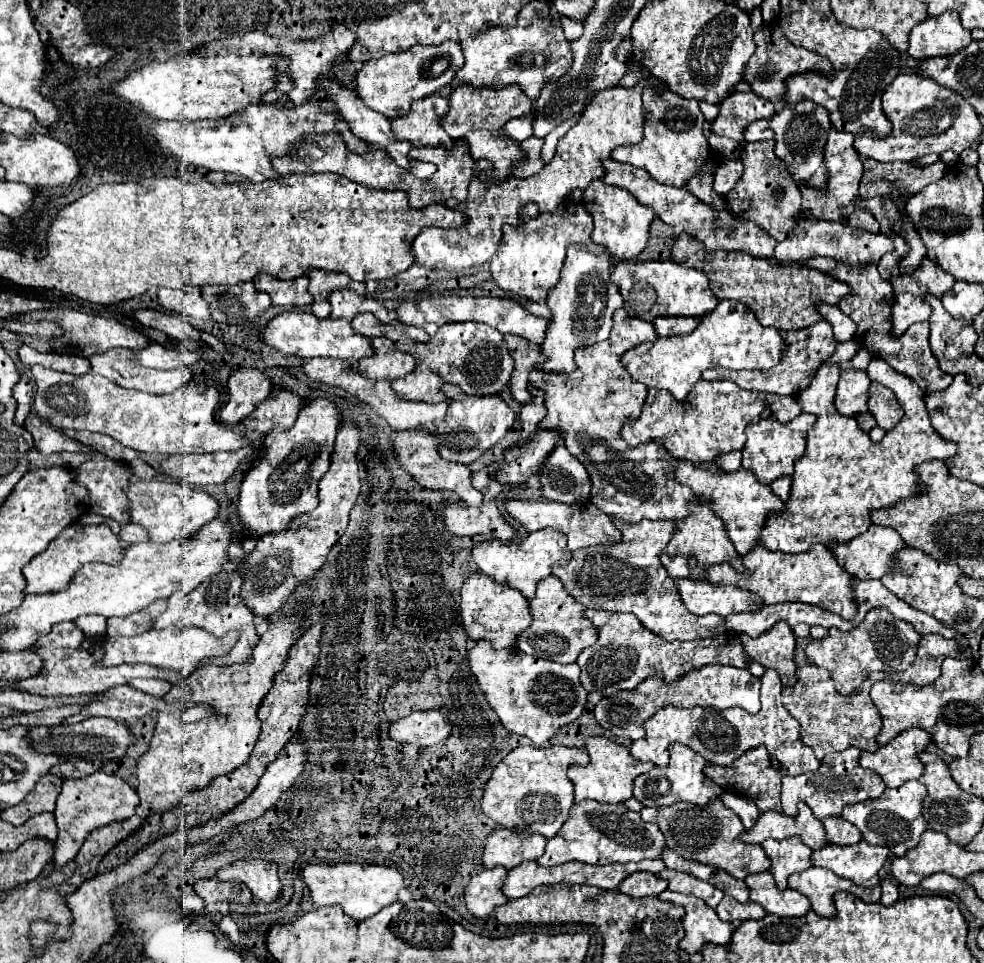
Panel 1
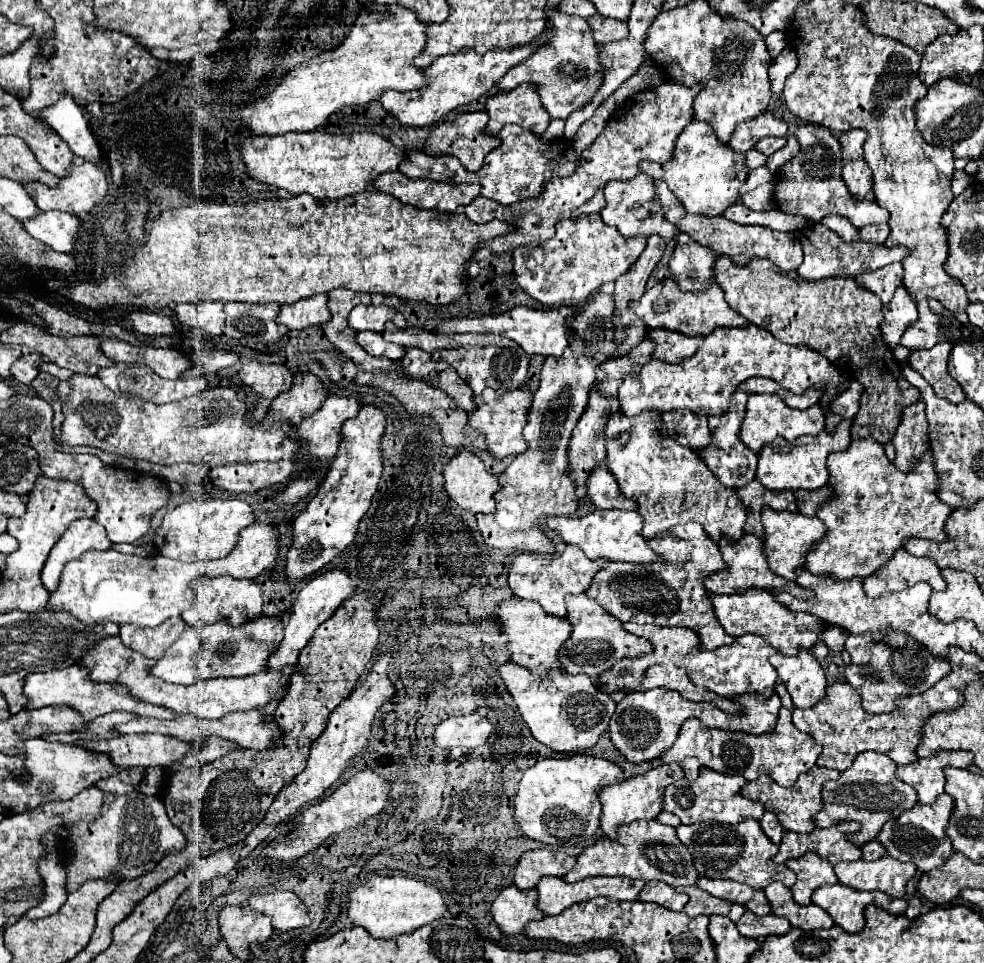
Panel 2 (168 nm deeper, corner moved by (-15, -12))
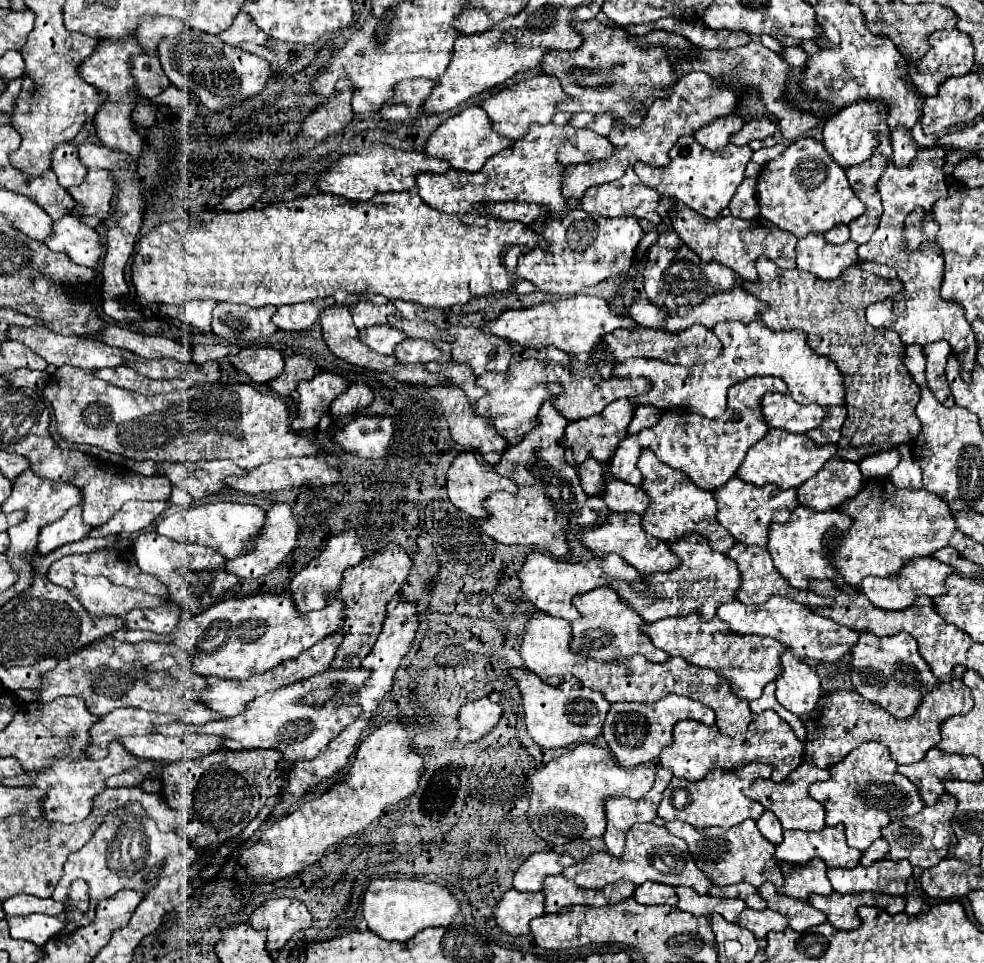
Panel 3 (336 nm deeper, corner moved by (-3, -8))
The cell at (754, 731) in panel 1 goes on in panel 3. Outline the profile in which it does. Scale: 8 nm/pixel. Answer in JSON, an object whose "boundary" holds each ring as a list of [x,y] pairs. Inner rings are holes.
{"boundary":[[[773,709],[763,711],[753,719],[743,739],[731,739],[719,733],[719,729],[707,727],[695,721],[679,721],[673,727],[673,741],[659,753],[661,765],[673,769],[673,775],[687,781],[699,781],[709,769],[737,769],[747,763],[765,763],[773,767],[771,781],[781,783],[799,763],[803,763],[803,743],[787,721],[783,721]]]}

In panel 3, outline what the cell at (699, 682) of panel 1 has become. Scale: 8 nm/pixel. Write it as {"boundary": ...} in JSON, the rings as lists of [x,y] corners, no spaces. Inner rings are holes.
{"boundary":[[[667,695],[655,703],[613,703],[603,723],[603,737],[623,767],[635,767],[659,757],[659,751],[671,743],[673,725],[681,719],[695,719],[705,725],[715,725],[713,709],[687,697]]]}

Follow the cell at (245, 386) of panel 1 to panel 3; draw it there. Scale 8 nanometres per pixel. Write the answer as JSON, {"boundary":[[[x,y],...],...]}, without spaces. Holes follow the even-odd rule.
{"boundary":[[[269,347],[241,349],[241,353],[231,355],[229,361],[237,371],[245,373],[253,383],[269,383],[271,379],[277,379],[283,371],[281,353]]]}

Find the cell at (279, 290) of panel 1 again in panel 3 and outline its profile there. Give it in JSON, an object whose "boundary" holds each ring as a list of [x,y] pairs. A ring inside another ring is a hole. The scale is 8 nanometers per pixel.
{"boundary":[[[331,297],[305,301],[305,303],[283,305],[283,307],[277,309],[277,313],[273,315],[271,321],[283,331],[305,331],[319,319],[321,311],[329,305],[333,305]]]}

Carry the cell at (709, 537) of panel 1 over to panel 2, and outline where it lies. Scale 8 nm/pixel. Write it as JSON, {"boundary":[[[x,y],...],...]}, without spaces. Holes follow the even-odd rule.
{"boundary":[[[743,535],[737,543],[731,543],[729,539],[721,539],[719,551],[721,551],[723,561],[727,563],[729,569],[711,575],[705,581],[707,591],[711,591],[711,593],[743,593],[747,589],[773,589],[773,579],[777,575],[769,569],[767,555],[765,555],[761,539],[757,539],[753,535]]]}

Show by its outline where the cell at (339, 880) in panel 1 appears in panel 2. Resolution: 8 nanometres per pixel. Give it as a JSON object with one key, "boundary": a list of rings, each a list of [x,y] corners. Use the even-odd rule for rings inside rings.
{"boundary":[[[375,875],[367,883],[355,887],[349,893],[349,919],[353,925],[361,925],[375,939],[395,939],[399,935],[409,935],[419,927],[443,917],[447,913],[447,903],[435,885],[427,885],[413,877],[381,877]]]}

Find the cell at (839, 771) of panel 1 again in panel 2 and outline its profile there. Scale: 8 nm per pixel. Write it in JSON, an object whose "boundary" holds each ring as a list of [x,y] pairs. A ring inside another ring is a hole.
{"boundary":[[[863,751],[857,755],[851,769],[843,771],[837,781],[827,781],[823,785],[823,811],[815,815],[817,827],[831,827],[839,821],[857,821],[861,831],[851,837],[851,841],[861,847],[867,841],[877,839],[879,831],[889,819],[897,819],[903,811],[917,805],[915,789],[895,775],[897,765],[883,753]]]}

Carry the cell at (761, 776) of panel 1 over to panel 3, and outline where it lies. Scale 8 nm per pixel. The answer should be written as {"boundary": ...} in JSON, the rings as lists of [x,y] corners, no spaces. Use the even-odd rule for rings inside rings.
{"boundary":[[[801,763],[789,777],[781,783],[773,783],[771,779],[755,779],[753,785],[745,791],[745,795],[753,801],[759,801],[765,809],[773,811],[781,821],[783,829],[799,829],[799,831],[819,831],[825,827],[825,811],[823,805],[809,797],[809,785],[815,781],[827,781],[830,773],[827,769],[811,767],[809,763]]]}

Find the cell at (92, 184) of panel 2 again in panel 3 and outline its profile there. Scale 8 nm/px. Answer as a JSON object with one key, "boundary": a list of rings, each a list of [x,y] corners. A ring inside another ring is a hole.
{"boundary":[[[87,169],[87,175],[81,185],[69,187],[67,193],[75,199],[75,207],[71,209],[75,215],[109,215],[111,199],[115,193],[115,181],[111,181],[111,171]]]}

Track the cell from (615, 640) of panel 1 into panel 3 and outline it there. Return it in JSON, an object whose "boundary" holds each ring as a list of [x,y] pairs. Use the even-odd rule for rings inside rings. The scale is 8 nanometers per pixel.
{"boundary":[[[699,615],[667,617],[655,623],[643,623],[641,631],[647,633],[651,643],[669,657],[683,657],[691,665],[715,671],[719,677],[729,681],[735,697],[749,703],[759,699],[763,687],[779,675],[779,657],[785,653],[785,647],[779,641],[759,635],[741,637],[733,633],[719,617],[711,621],[701,621]]]}

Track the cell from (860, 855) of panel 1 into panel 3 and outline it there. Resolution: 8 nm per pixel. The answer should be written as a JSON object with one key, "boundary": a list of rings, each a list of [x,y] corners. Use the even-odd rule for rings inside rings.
{"boundary":[[[879,859],[869,867],[857,865],[853,869],[827,869],[827,877],[837,893],[879,891],[887,895],[905,895],[905,883],[911,875],[911,863]]]}

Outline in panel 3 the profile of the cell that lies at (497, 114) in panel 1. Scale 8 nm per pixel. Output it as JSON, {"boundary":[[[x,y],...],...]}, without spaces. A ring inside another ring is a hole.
{"boundary":[[[539,75],[539,77],[533,77],[533,79],[521,81],[517,85],[505,87],[499,93],[491,95],[489,99],[483,101],[483,109],[489,115],[495,133],[499,133],[503,137],[509,137],[509,139],[519,139],[527,133],[531,123],[547,125],[551,121],[553,113],[555,113],[555,105],[563,99],[565,99],[565,95],[563,95],[561,83],[555,77]]]}

